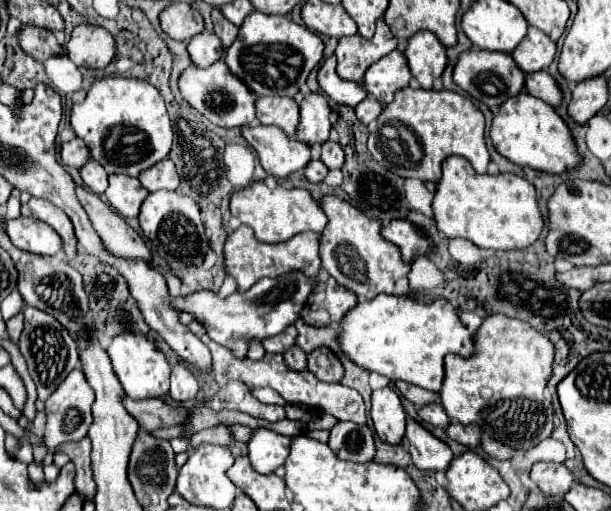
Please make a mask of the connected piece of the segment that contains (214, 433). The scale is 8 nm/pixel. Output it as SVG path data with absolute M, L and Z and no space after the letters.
M217 425L213 429L207 431L199 431L191 437L191 449L195 449L197 445L203 443L215 443L215 445L229 445L231 443L231 435L227 431L227 425Z

